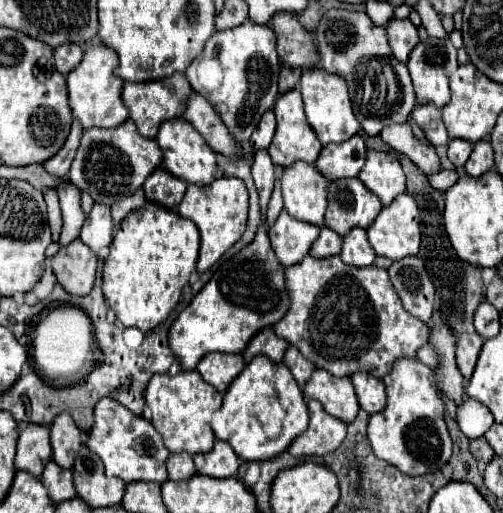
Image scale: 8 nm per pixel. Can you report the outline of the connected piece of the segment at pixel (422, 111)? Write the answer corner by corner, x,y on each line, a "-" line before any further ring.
415,104
409,118
425,132
427,140
431,140
433,146
449,142
445,124
441,120
441,110
437,106
433,106
433,104

